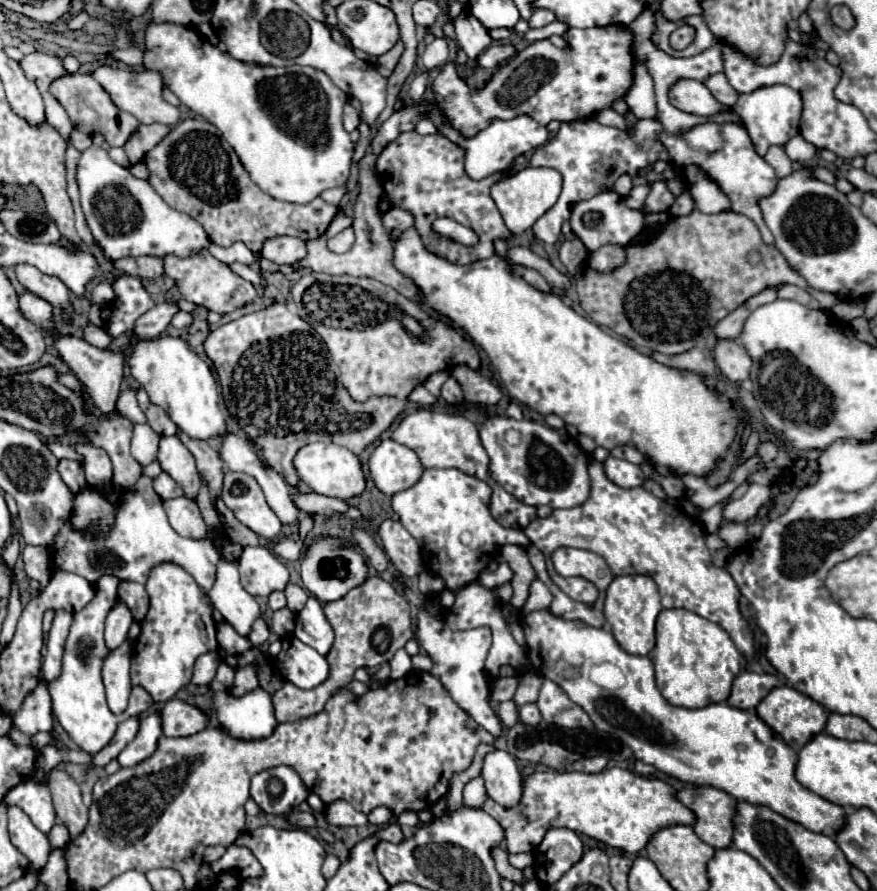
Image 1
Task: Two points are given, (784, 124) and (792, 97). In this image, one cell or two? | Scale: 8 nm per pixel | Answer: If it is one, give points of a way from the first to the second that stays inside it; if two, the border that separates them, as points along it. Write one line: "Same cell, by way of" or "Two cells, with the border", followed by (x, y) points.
Same cell, by way of (782, 115)

